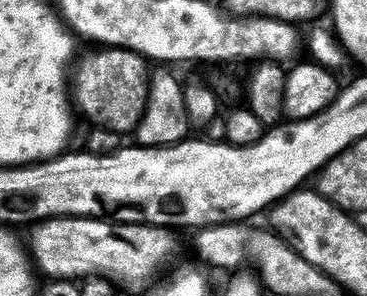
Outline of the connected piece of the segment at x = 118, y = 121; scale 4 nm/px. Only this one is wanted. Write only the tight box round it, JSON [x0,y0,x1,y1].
[71,49,150,130]

